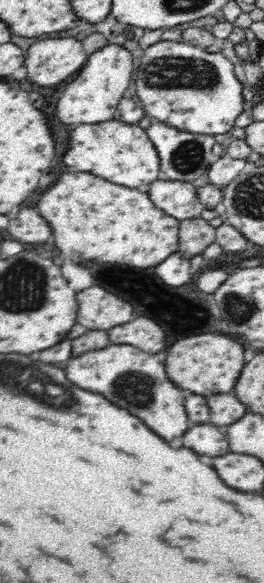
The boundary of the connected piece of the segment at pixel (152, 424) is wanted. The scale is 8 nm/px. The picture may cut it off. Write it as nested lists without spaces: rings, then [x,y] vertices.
[[[109,345],[105,349],[87,351],[75,359],[69,359],[65,373],[67,373],[67,379],[73,381],[77,387],[93,391],[93,393],[101,393],[113,405],[123,407],[131,415],[139,417],[159,437],[171,441],[175,437],[181,437],[189,429],[187,425],[189,419],[183,409],[185,393],[169,381],[163,359],[165,359],[165,353],[151,355],[129,345]]]

